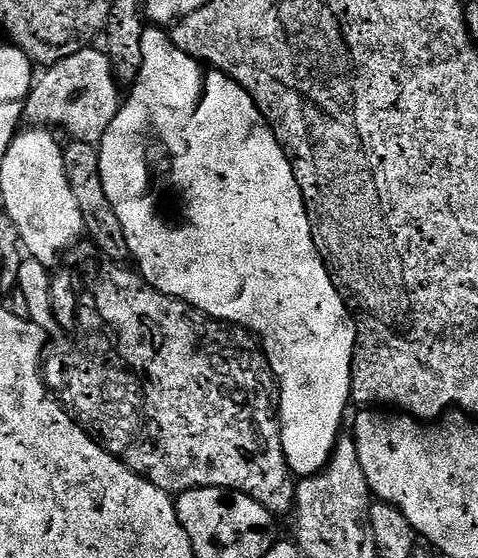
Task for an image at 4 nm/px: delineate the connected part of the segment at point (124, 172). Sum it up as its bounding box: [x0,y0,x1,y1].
[97,29,355,476]

